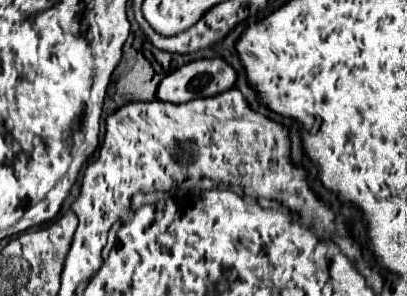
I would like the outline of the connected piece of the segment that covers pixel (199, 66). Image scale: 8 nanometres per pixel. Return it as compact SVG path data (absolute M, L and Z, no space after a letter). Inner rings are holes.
M221 58L193 60L161 80L157 100L181 104L193 98L215 96L233 88L235 78L235 70Z

